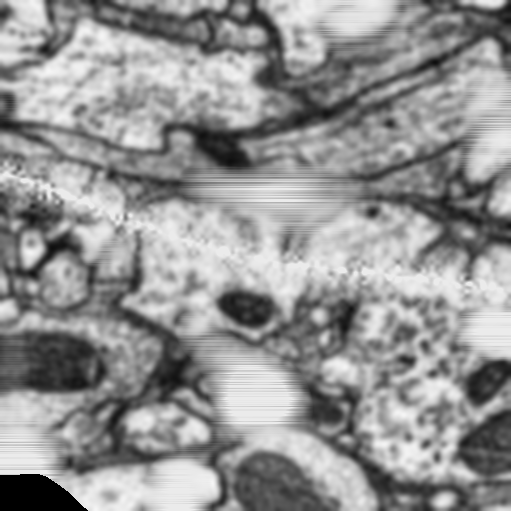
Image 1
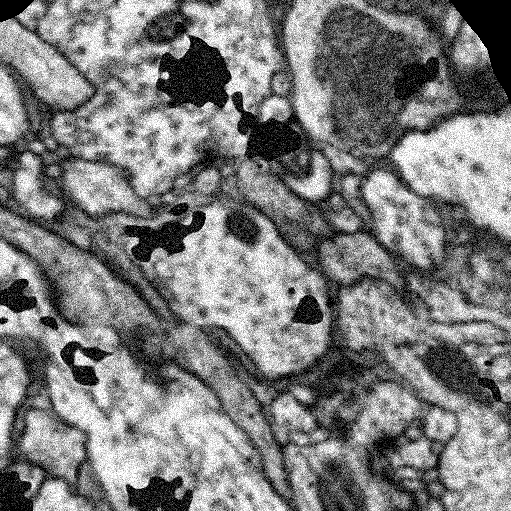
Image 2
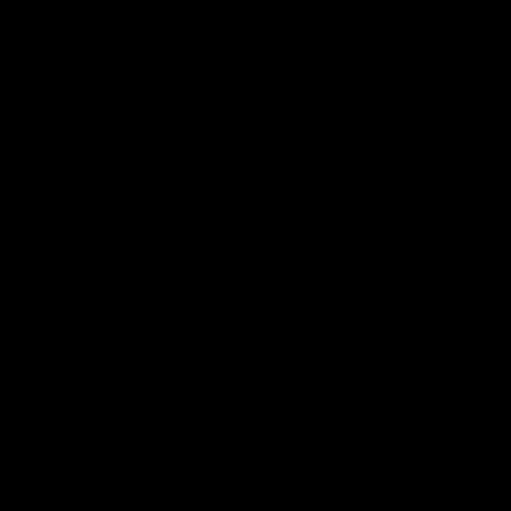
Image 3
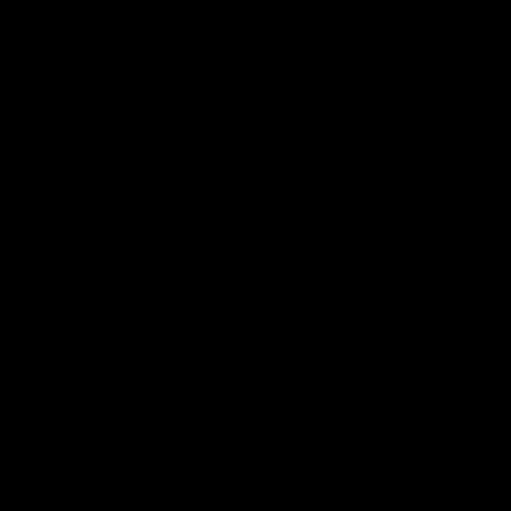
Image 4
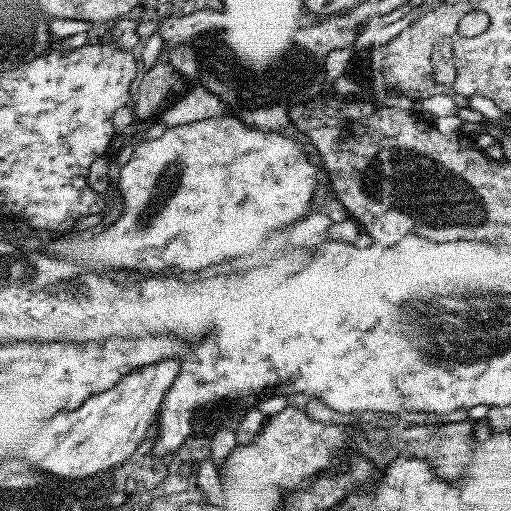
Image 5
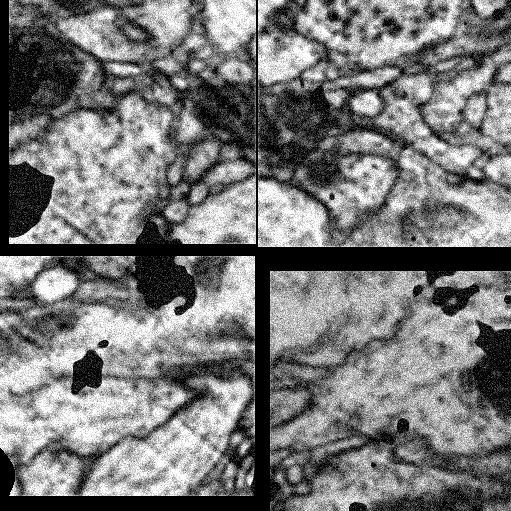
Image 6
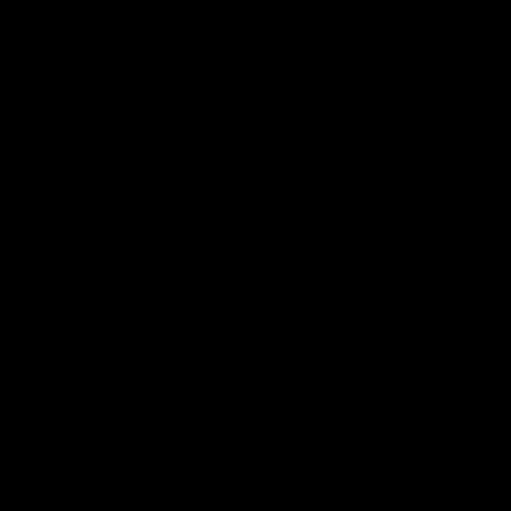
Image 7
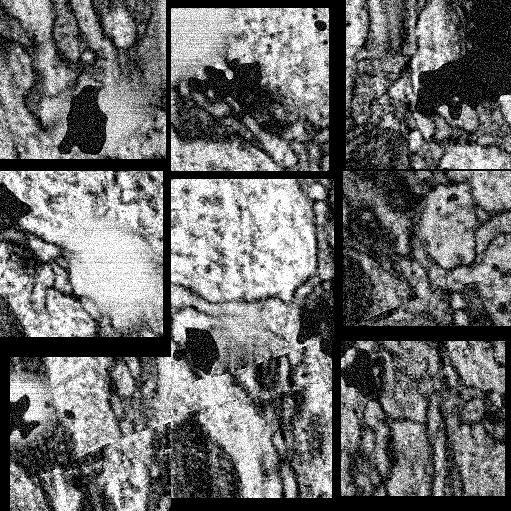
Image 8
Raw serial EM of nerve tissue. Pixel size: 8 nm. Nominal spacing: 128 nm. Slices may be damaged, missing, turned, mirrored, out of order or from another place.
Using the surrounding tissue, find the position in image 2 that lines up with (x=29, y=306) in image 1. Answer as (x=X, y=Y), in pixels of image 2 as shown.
(x=425, y=423)

